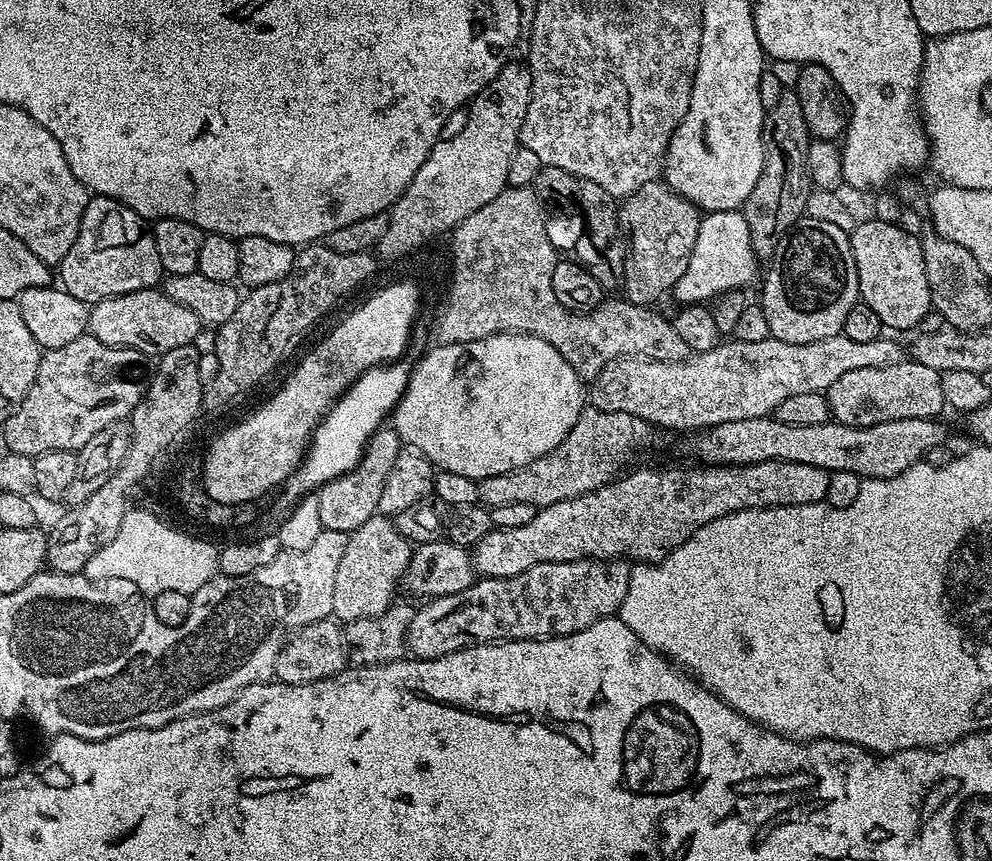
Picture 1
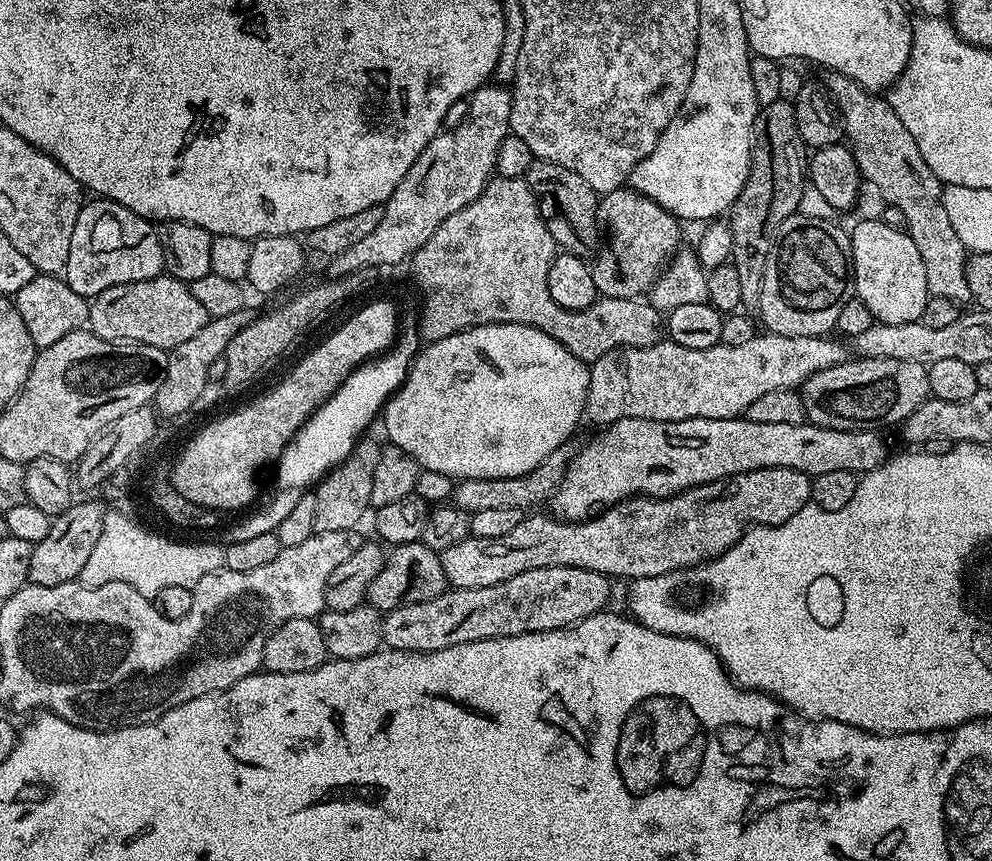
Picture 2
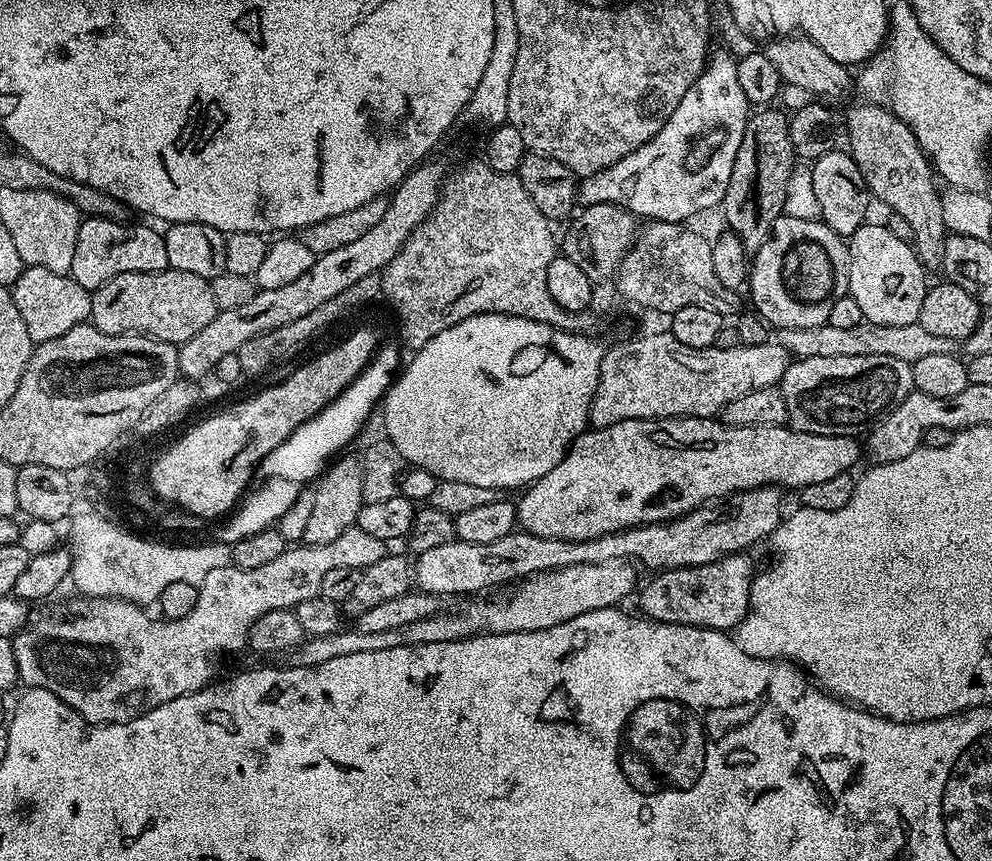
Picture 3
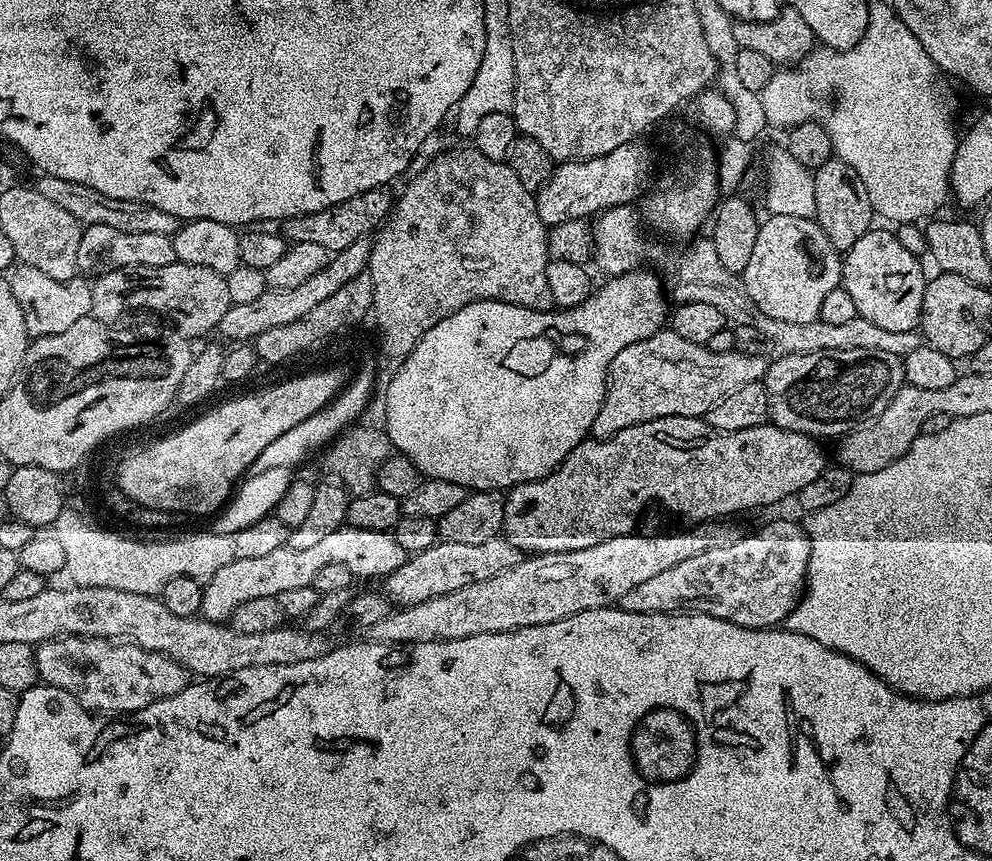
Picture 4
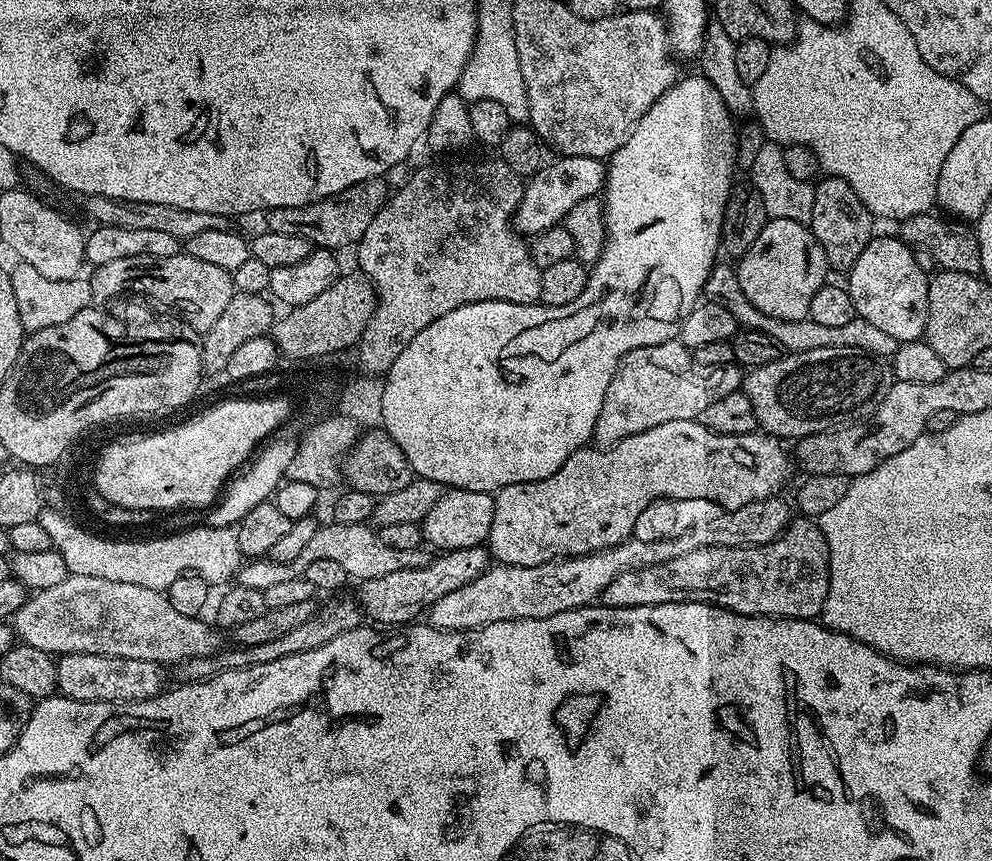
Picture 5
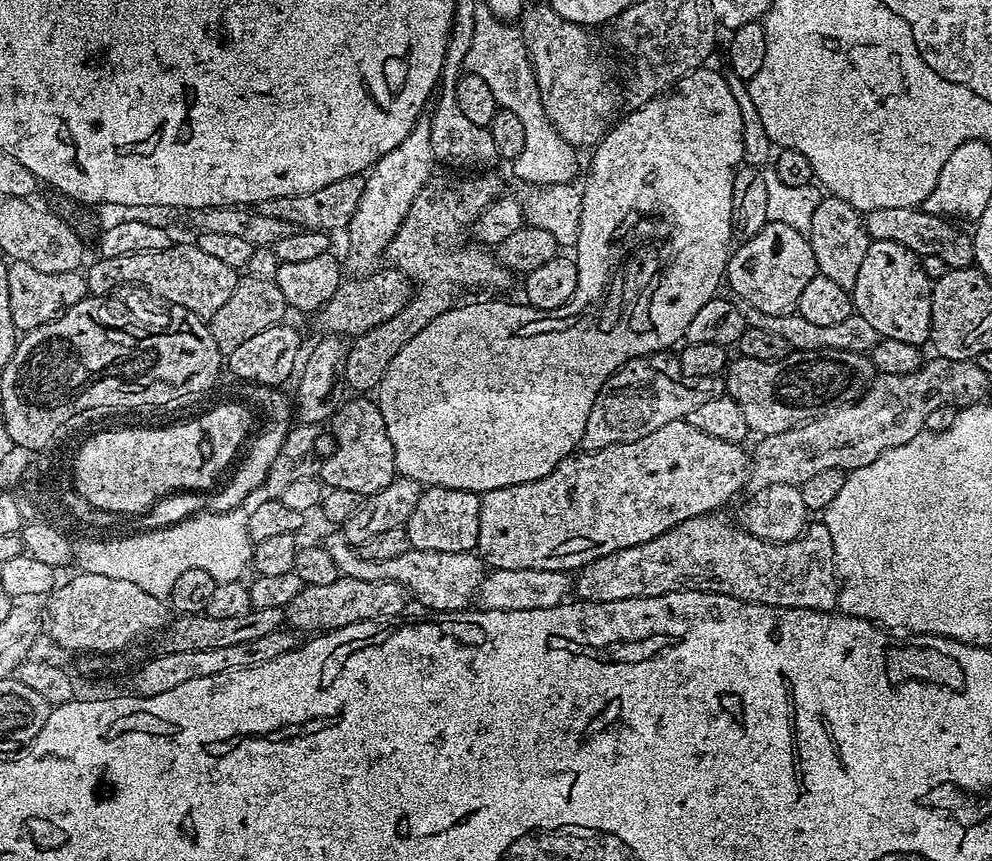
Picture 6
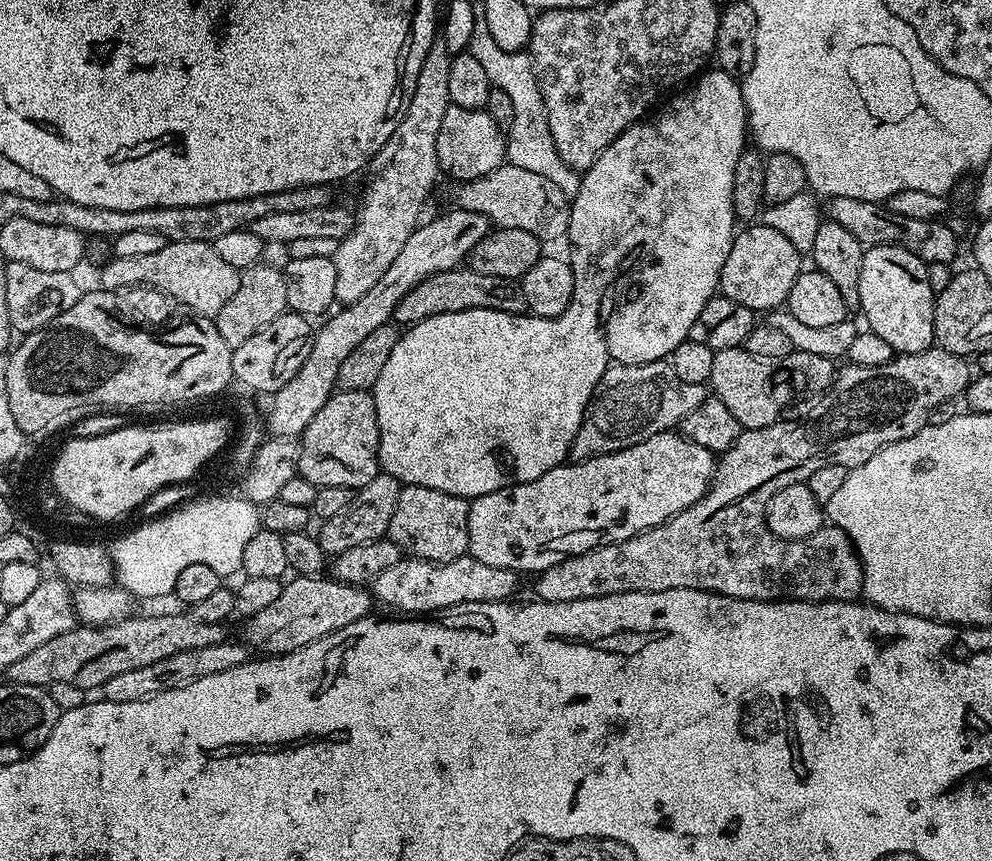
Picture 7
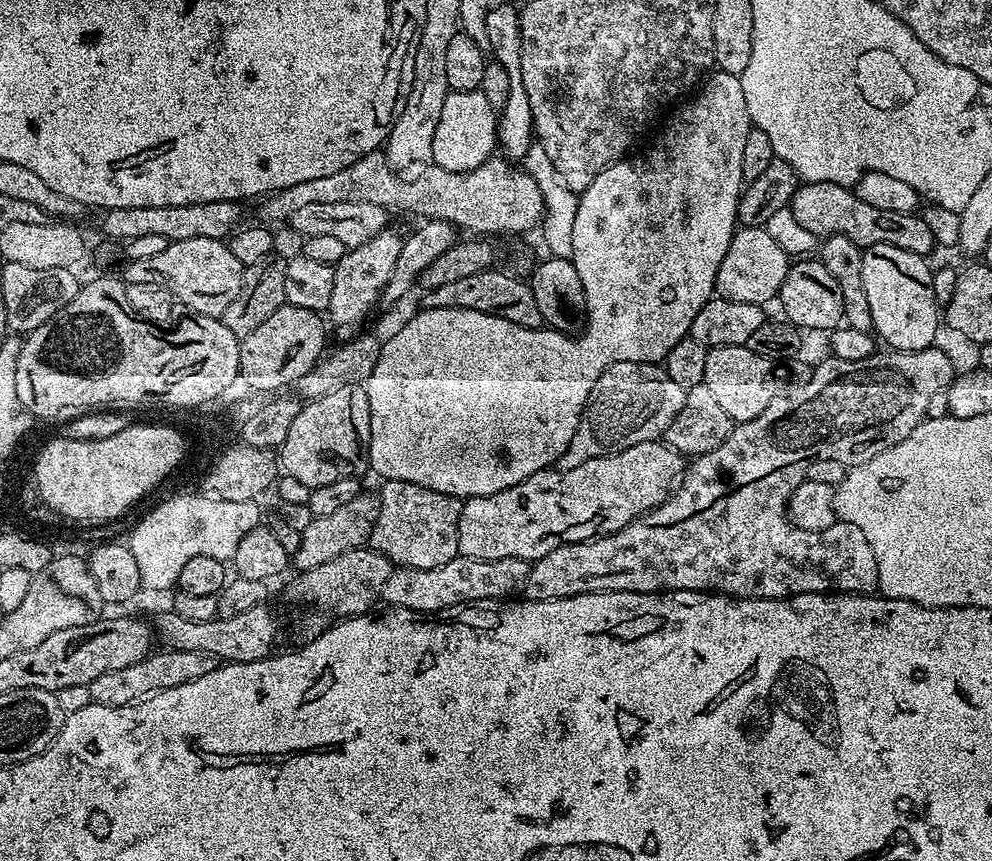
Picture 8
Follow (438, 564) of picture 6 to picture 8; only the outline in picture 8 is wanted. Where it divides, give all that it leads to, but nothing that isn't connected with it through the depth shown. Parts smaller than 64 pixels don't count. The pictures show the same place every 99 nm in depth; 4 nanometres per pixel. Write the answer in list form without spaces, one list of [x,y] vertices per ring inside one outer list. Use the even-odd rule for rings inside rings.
[[[461,555],[433,568],[396,566],[393,567],[390,578],[386,578],[386,586],[382,586],[382,600],[385,605],[394,608],[425,614],[440,614],[465,602],[495,602],[511,597],[523,589],[529,567],[529,561],[522,558],[471,560]]]

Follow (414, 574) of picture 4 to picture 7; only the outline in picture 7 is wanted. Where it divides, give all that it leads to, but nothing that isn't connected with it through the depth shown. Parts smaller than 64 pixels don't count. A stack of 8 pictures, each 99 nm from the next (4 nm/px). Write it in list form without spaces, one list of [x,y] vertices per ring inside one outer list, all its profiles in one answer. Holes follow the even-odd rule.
[[[293,575],[291,579],[289,584],[281,587],[276,601],[266,606],[266,610],[258,610],[258,614],[245,623],[248,625],[244,628],[242,640],[249,649],[256,651],[257,648],[260,651],[257,653],[281,656],[310,646],[310,642],[342,630],[342,626],[350,626],[350,622],[358,622],[373,611],[374,597],[367,587],[344,584],[323,575]]]

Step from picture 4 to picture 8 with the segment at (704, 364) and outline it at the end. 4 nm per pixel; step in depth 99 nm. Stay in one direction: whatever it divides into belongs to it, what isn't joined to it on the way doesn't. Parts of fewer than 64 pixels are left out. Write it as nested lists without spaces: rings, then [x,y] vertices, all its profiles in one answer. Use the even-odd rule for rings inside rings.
[[[618,362],[612,364],[594,382],[590,398],[580,415],[578,430],[566,446],[566,454],[554,465],[558,470],[574,470],[590,458],[618,454],[638,446],[638,442],[660,440],[665,429],[674,420],[674,414],[682,408],[686,388],[674,382],[660,364]]]

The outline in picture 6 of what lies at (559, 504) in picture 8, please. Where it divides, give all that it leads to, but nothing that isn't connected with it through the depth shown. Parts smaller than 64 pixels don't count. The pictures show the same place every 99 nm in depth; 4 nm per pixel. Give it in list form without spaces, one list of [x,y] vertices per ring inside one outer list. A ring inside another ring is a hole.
[[[687,419],[666,422],[666,426],[654,430],[654,434],[646,434],[646,438],[638,438],[634,442],[606,446],[597,452],[581,451],[558,462],[546,478],[538,478],[534,482],[522,482],[518,486],[502,486],[498,490],[490,490],[480,496],[478,510],[478,542],[475,551],[489,569],[498,570],[550,570],[551,572],[571,573],[579,570],[585,564],[594,562],[606,554],[614,554],[618,550],[626,550],[630,546],[638,546],[642,542],[650,542],[658,538],[666,530],[678,526],[695,516],[706,516],[710,512],[720,512],[723,504],[731,496],[736,496],[750,480],[750,456],[744,453],[745,449],[734,442],[722,442],[722,438],[710,438],[710,434],[702,434],[695,426],[690,426]]]

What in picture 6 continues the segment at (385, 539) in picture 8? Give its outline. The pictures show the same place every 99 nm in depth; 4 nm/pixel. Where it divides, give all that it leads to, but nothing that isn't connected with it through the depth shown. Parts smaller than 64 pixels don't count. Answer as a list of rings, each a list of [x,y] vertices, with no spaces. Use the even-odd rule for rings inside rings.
[[[425,487],[407,522],[408,537],[418,550],[446,550],[470,552],[478,542],[478,510],[480,496],[466,490]]]

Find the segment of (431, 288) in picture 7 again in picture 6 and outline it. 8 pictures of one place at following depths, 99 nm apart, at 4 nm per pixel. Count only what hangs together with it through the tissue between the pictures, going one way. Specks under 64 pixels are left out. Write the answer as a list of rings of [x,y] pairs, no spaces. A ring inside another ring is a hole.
[[[377,270],[367,276],[341,279],[338,290],[334,290],[334,298],[330,298],[318,313],[320,324],[325,328],[323,331],[341,338],[355,338],[394,318],[394,314],[410,302],[414,288],[403,273],[388,271]]]

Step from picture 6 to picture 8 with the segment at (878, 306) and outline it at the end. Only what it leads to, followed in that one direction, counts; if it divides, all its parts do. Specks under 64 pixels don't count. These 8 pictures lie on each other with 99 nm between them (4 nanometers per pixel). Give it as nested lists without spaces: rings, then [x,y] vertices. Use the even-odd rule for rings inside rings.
[[[875,244],[869,248],[863,249],[864,257],[862,258],[862,286],[866,286],[866,299],[870,301],[870,318],[875,335],[888,343],[889,349],[898,352],[913,352],[914,350],[922,350],[923,348],[931,348],[935,342],[935,331],[942,323],[942,308],[936,303],[934,298],[934,290],[932,289],[932,274],[933,269],[928,268],[929,261],[925,257],[918,254],[910,254],[910,250],[902,250],[898,246],[890,246],[889,244]]]

